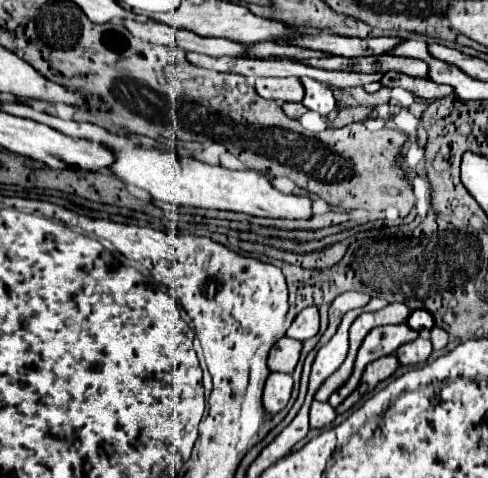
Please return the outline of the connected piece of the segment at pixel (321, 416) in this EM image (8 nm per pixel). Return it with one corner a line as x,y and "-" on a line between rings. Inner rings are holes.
312,402
310,408
310,428
324,428
328,424
332,424
336,418
334,408
328,402

